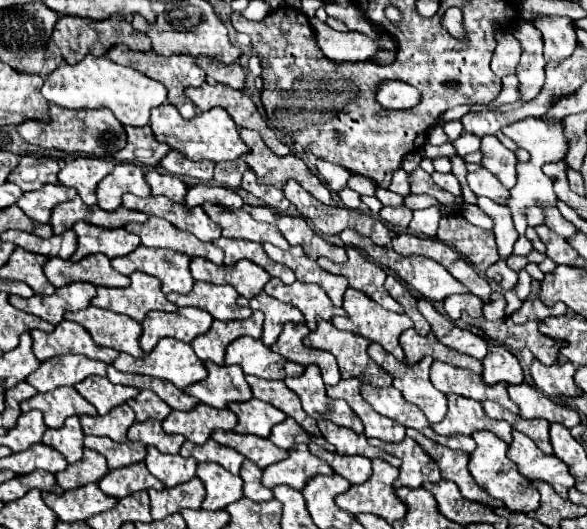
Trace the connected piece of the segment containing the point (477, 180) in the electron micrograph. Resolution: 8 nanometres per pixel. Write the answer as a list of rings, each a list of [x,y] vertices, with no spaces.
[[[479,167],[479,171],[475,173],[467,173],[467,181],[469,181],[469,187],[475,191],[475,195],[485,195],[491,201],[501,203],[501,205],[509,201],[509,189],[503,187],[499,179],[485,167]]]

